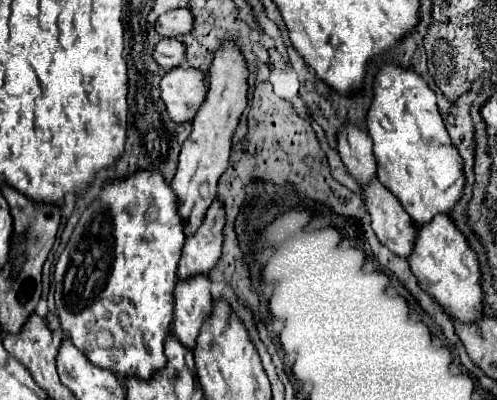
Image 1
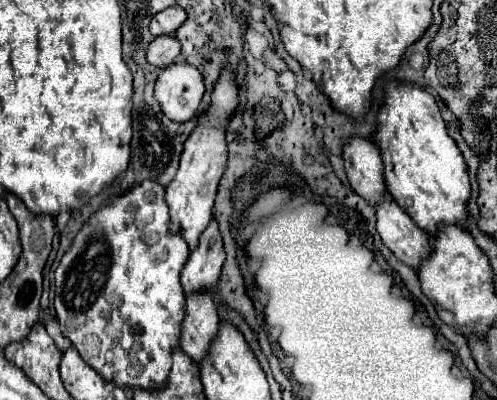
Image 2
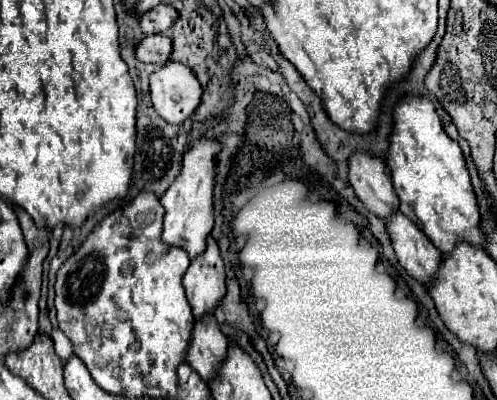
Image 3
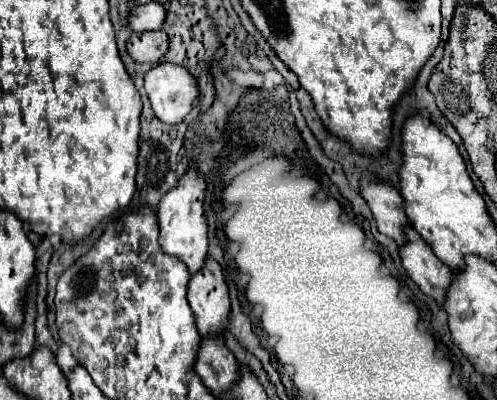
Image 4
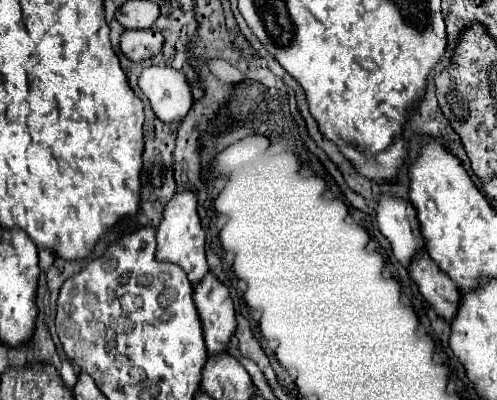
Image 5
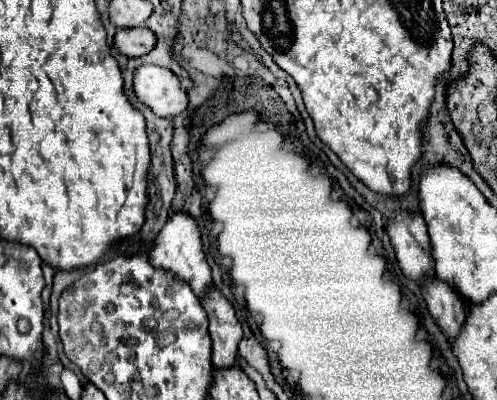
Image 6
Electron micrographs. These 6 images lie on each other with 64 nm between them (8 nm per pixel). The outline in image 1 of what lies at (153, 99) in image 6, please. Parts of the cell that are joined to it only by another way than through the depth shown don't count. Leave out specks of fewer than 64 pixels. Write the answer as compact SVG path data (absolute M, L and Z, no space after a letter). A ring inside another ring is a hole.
M176 66L160 80L160 96L176 122L190 122L206 98L204 74L196 68Z

